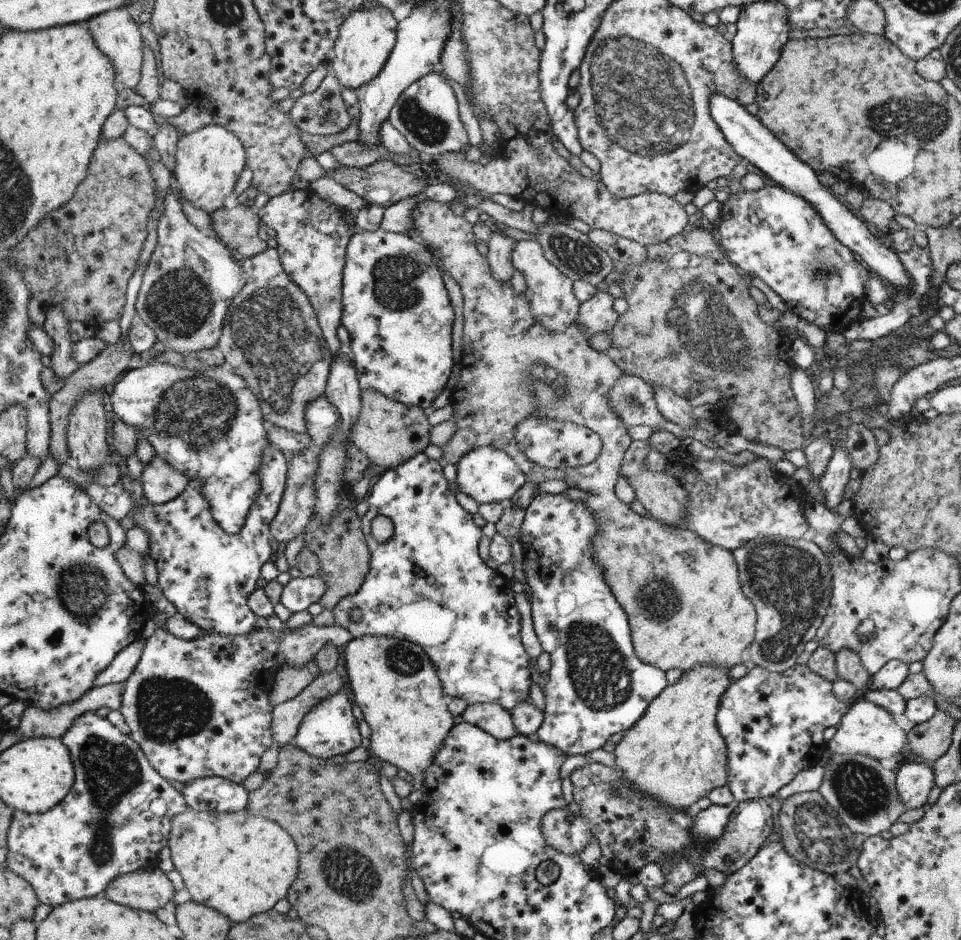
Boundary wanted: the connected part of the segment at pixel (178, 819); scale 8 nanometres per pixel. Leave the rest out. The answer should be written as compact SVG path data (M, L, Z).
M188 808L171 820L169 848L174 868L182 875L191 900L224 913L233 923L245 923L253 916L272 910L299 876L299 847L291 833L276 821L254 816L246 810L221 813Z

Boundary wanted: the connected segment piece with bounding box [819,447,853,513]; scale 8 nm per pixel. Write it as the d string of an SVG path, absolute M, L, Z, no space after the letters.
M844 447L836 448L825 473L819 480L819 486L824 497L823 505L833 513L843 501L842 494L846 490L852 467L850 453Z

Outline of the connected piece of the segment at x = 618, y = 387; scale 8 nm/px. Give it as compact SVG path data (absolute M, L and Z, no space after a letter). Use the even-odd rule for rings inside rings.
M636 375L620 376L619 381L608 391L607 401L627 427L661 427L672 432L680 440L693 437L704 445L712 436L705 429L684 430L678 424L662 418L663 413L658 412L659 408L656 408L655 389Z

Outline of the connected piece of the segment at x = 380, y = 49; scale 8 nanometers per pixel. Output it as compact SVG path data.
M389 6L372 7L370 10L360 8L347 18L336 48L333 48L334 57L330 61L330 71L344 89L356 91L379 75L395 48L398 26L399 22Z

